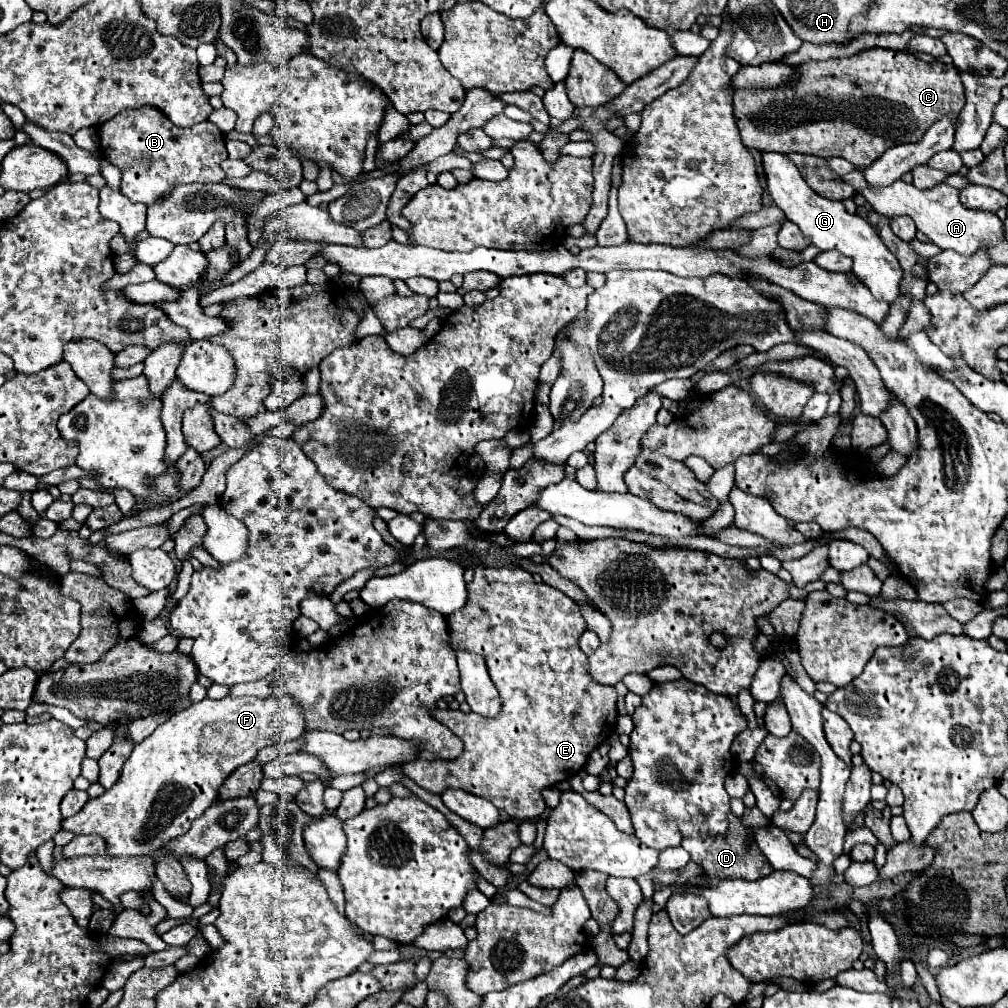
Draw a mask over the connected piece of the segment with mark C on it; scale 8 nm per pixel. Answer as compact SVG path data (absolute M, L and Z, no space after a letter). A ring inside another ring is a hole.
M865 49L859 51L851 57L841 57L841 59L827 59L827 61L807 61L803 65L799 65L799 83L795 85L787 85L781 89L767 89L767 91L757 91L757 89L741 89L733 95L733 115L735 115L735 123L741 135L741 141L747 149L757 149L757 151L775 151L775 153L803 153L803 155L815 155L815 157L843 157L847 161L851 161L855 167L865 169L869 167L873 161L877 161L889 147L895 145L903 145L903 143L915 143L923 137L923 133L935 123L939 121L939 117L945 117L947 113L951 113L951 117L955 117L955 125L959 123L959 111L965 105L965 89L959 77L959 71L955 69L955 65L945 65L945 63L925 63L909 53L903 51L893 51L893 49Z

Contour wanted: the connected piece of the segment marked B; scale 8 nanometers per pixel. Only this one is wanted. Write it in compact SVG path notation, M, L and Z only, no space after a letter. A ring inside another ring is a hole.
M143 107L143 109L129 109L125 113L115 115L111 121L103 123L99 129L99 137L101 137L101 155L121 169L123 173L121 191L135 203L151 205L181 183L219 183L225 179L225 173L219 167L219 163L227 159L225 135L211 121L203 121L183 129L173 125L159 109Z

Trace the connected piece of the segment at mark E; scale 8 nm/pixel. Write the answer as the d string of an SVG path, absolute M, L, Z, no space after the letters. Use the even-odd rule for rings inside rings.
M513 565L499 569L475 567L475 577L467 585L467 605L451 613L447 625L453 649L467 649L485 659L489 677L503 701L503 709L491 720L474 712L431 709L431 717L439 719L463 739L465 751L455 761L417 758L403 765L403 773L431 793L439 795L445 789L463 789L491 801L499 811L505 811L515 819L537 819L547 809L541 797L543 787L575 777L575 773L583 769L589 753L615 733L617 723L615 687L595 683L587 673L587 655L579 649L579 637L587 629L579 605L561 591L545 583L535 583L533 575L525 569Z

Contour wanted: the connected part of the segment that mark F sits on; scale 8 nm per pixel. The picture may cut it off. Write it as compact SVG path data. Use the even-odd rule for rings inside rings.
M283 693L283 695L279 695L279 697L271 697L271 699L261 699L261 697L231 697L231 695L227 695L227 697L223 697L223 699L209 699L209 697L205 697L203 701L191 705L191 707L187 707L185 711L181 711L181 713L173 715L171 719L167 719L167 721L165 721L163 725L159 725L145 741L137 743L135 749L133 749L133 753L131 753L131 757L129 757L127 763L123 765L123 773L121 773L119 781L117 781L111 789L107 789L101 797L89 799L87 805L85 805L77 815L65 819L65 821L63 821L63 829L71 831L71 833L75 833L75 835L91 835L91 833L101 835L101 837L107 841L107 855L113 855L113 857L119 857L119 855L151 855L151 853L155 853L157 849L161 849L169 839L175 839L175 837L187 833L189 825L191 825L197 817L201 817L203 809L207 809L207 807L217 799L219 787L223 785L223 781L225 781L237 767L241 767L241 765L245 765L245 763L251 763L251 761L255 759L255 755L257 755L263 747L269 747L269 745L273 745L275 741L293 741L293 739L297 739L305 729L307 729L307 725L305 725L305 721L303 721L301 707L299 707L299 703L297 703L291 695L287 695L287 693Z

